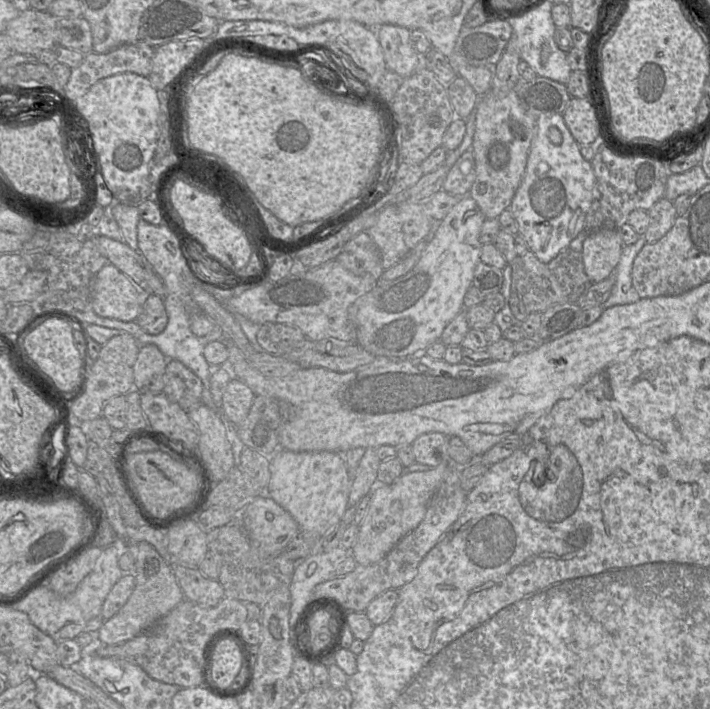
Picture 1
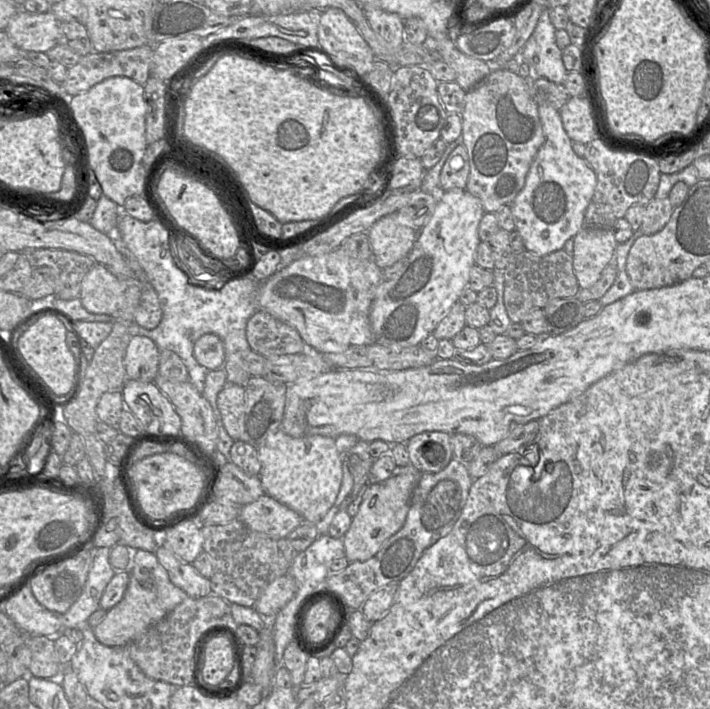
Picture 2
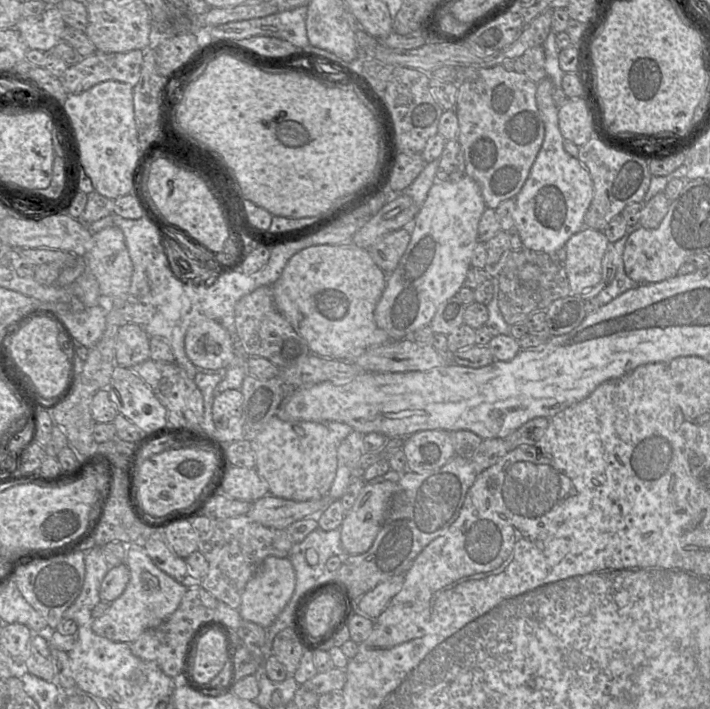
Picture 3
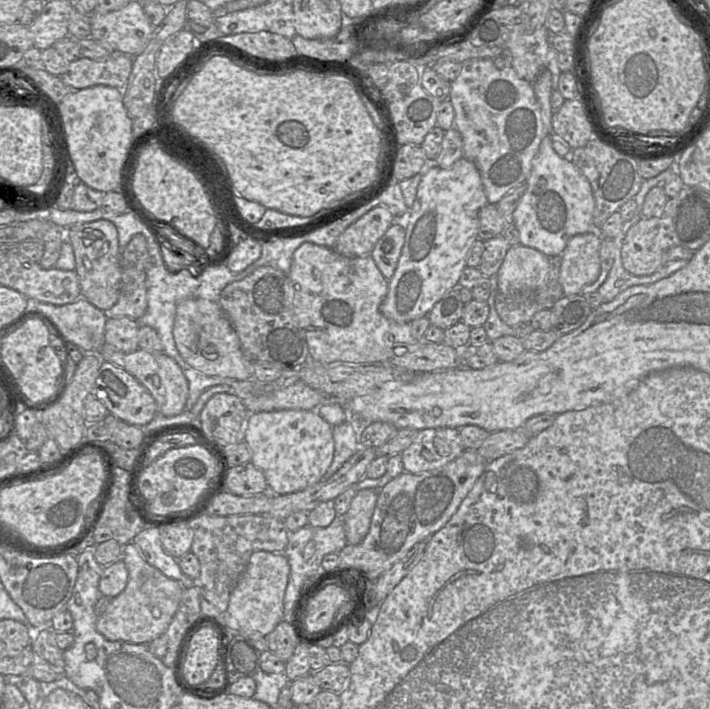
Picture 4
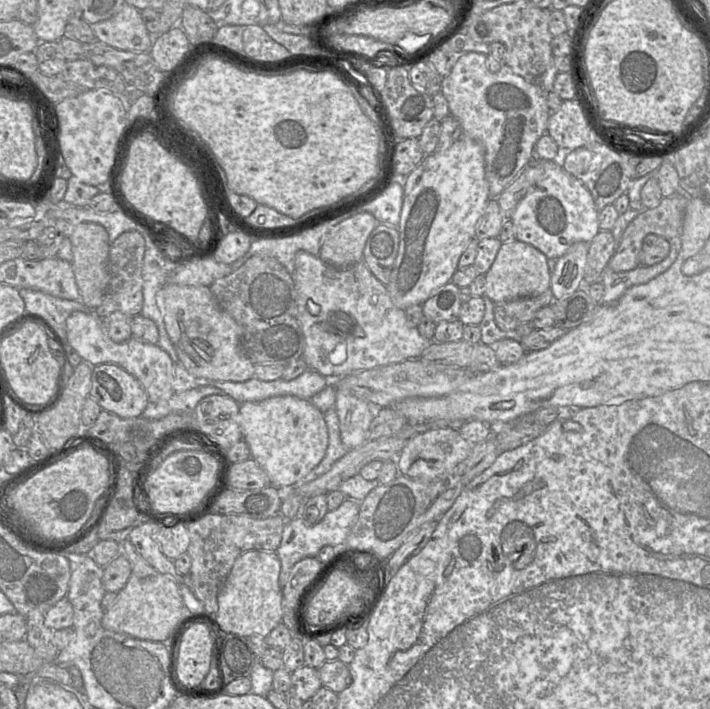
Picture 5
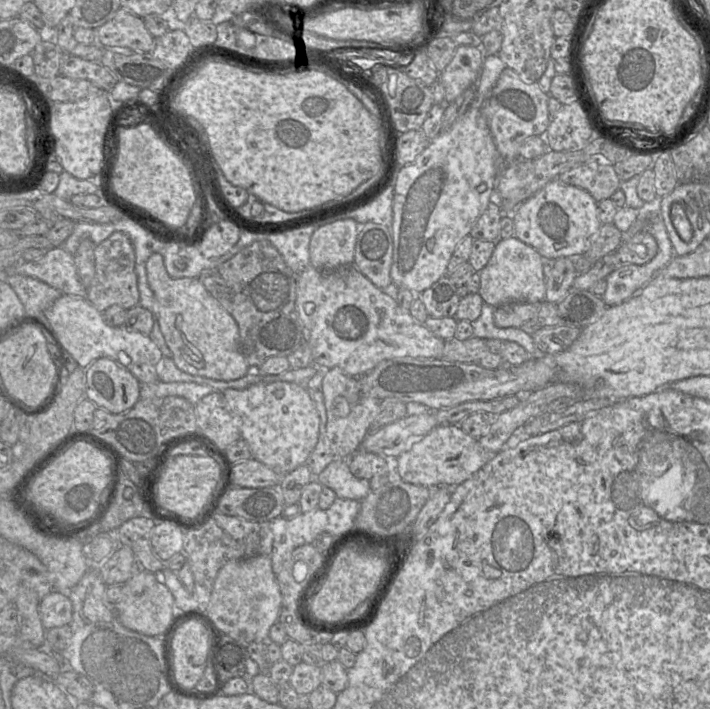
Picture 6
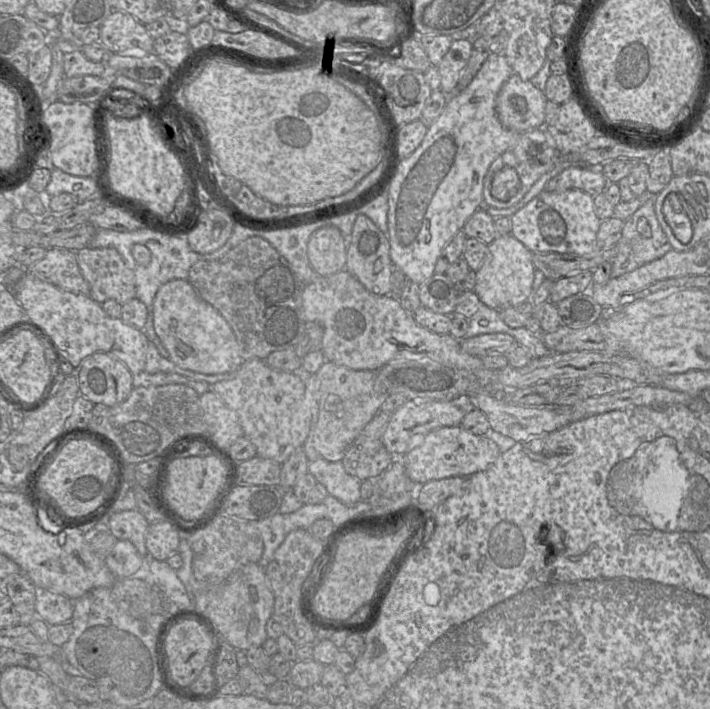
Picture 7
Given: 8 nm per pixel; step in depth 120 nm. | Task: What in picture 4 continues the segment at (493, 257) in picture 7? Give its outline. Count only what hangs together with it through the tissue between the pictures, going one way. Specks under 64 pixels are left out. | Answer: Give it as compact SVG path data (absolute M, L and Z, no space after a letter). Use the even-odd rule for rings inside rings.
M522 244L512 245L495 276L497 289L503 294L535 290L545 285L549 272L546 255Z

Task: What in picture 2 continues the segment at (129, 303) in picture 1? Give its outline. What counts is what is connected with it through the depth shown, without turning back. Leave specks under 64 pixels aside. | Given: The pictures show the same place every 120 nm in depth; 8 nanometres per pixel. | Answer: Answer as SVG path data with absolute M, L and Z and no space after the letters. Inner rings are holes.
M96 263L81 282L79 299L87 311L115 319L121 309L124 283L106 266Z

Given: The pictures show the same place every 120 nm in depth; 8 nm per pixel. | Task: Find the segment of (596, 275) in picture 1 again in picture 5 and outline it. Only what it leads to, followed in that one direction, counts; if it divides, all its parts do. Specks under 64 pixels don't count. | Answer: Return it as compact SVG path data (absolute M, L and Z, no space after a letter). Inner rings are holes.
M577 242L557 259L550 286L555 300L567 297L583 287L588 249L588 242Z

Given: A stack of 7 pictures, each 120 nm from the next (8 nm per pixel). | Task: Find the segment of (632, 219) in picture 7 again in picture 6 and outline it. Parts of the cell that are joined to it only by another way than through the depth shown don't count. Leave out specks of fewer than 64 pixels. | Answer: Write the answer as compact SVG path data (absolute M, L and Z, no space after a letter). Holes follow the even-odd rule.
M660 213L648 220L647 232L657 242L657 254L643 265L619 266L605 278L607 287L602 299L606 307L619 305L637 294L674 257L673 246Z

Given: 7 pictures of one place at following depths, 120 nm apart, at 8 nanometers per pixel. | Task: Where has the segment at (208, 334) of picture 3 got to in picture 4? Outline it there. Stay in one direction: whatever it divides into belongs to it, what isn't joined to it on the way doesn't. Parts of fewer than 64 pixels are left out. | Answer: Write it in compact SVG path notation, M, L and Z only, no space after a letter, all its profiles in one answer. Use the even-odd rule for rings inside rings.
M204 298L181 301L176 308L173 337L181 357L193 369L208 376L252 378L252 362L244 355L239 337L218 302Z

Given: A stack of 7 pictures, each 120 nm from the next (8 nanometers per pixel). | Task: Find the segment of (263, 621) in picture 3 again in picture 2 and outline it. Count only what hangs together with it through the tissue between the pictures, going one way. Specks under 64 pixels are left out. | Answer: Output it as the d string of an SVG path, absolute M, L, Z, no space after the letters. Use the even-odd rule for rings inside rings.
M288 573L277 577L261 592L254 609L266 619L272 619L295 595L296 580Z

